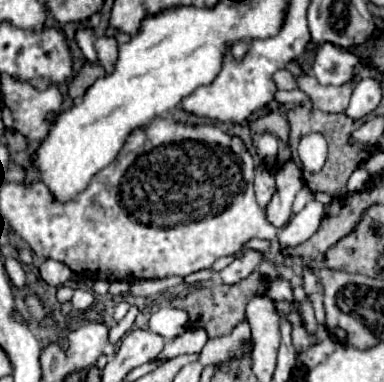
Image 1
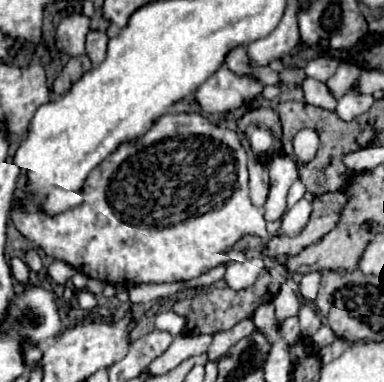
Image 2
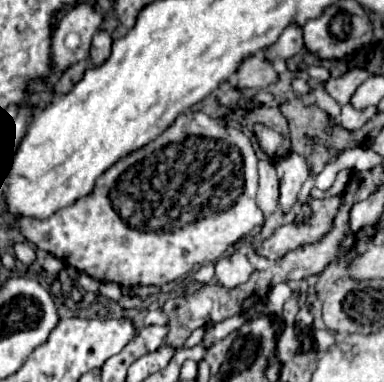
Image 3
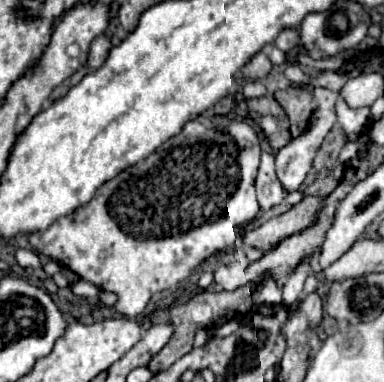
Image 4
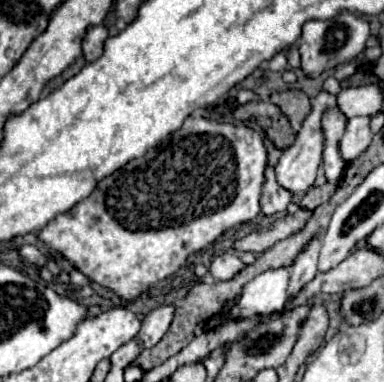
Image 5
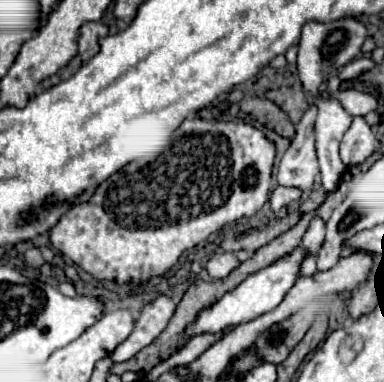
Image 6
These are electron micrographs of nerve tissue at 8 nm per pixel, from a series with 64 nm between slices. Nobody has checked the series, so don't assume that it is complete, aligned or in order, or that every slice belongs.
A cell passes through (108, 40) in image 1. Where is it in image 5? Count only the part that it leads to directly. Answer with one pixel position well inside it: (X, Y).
(92, 48)

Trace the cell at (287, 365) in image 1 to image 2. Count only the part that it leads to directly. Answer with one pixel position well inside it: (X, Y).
(290, 329)

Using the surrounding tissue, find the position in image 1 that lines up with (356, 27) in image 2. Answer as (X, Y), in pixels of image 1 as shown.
(363, 30)

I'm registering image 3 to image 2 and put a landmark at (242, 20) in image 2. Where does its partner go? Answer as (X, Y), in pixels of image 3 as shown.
(249, 23)

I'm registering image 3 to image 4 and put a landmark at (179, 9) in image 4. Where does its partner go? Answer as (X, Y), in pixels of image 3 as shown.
(178, 2)

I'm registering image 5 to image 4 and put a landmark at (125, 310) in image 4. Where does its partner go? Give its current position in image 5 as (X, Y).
(124, 303)

